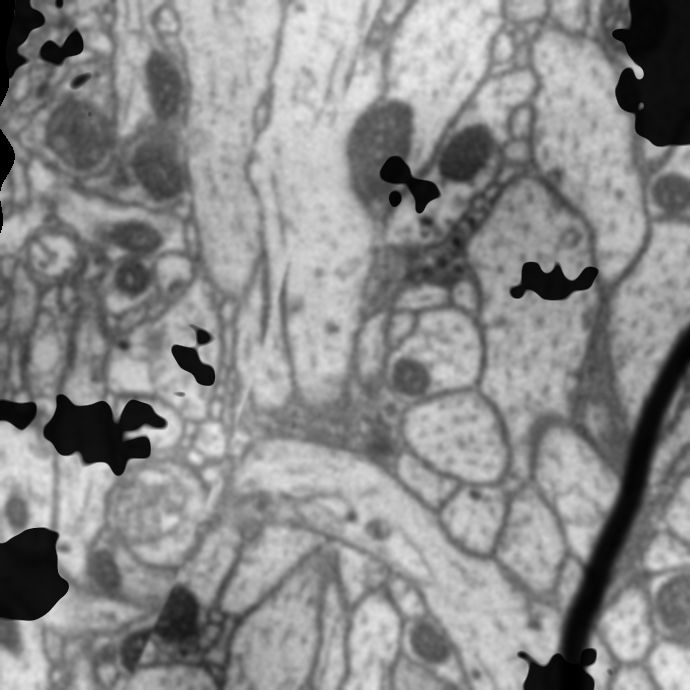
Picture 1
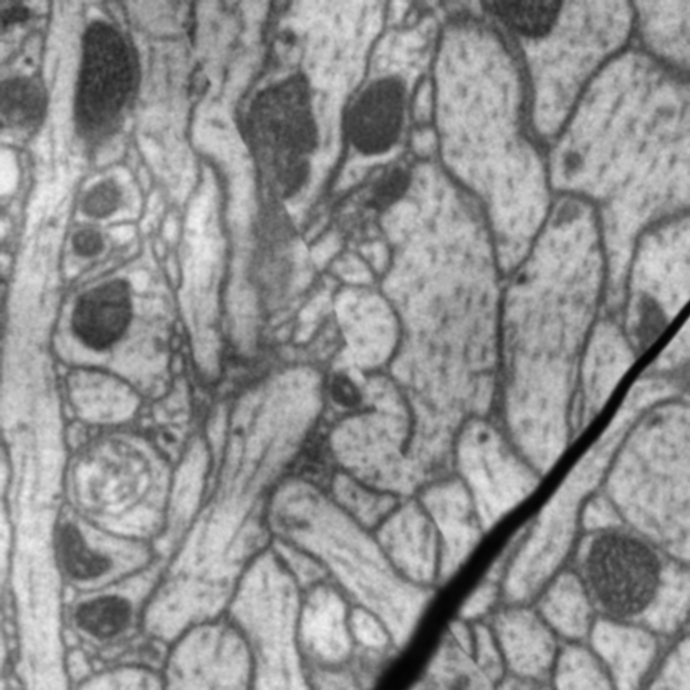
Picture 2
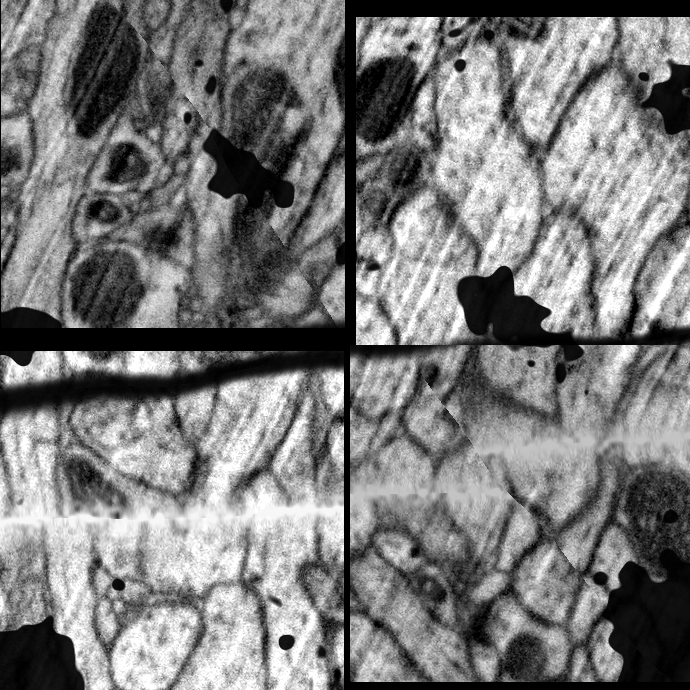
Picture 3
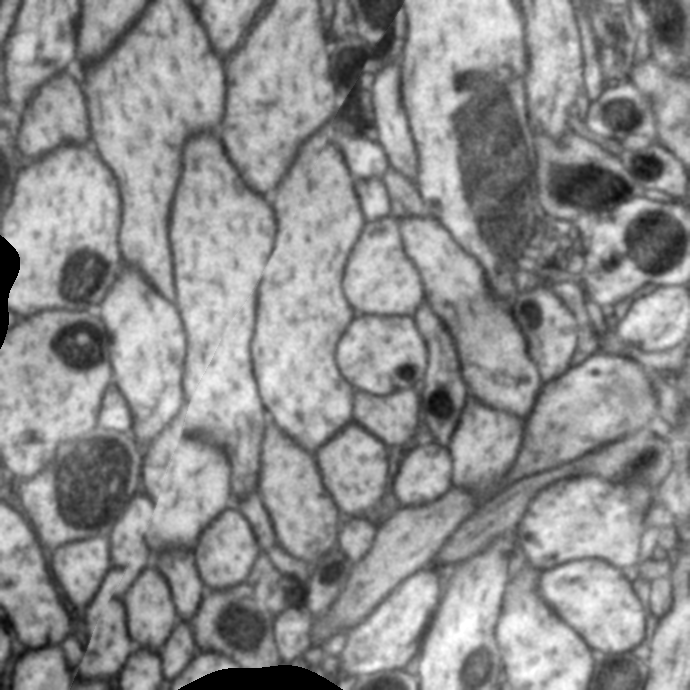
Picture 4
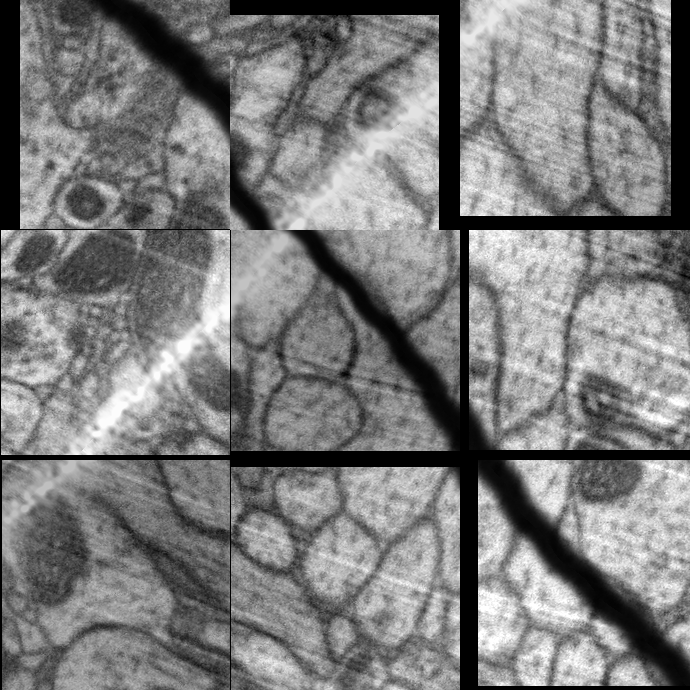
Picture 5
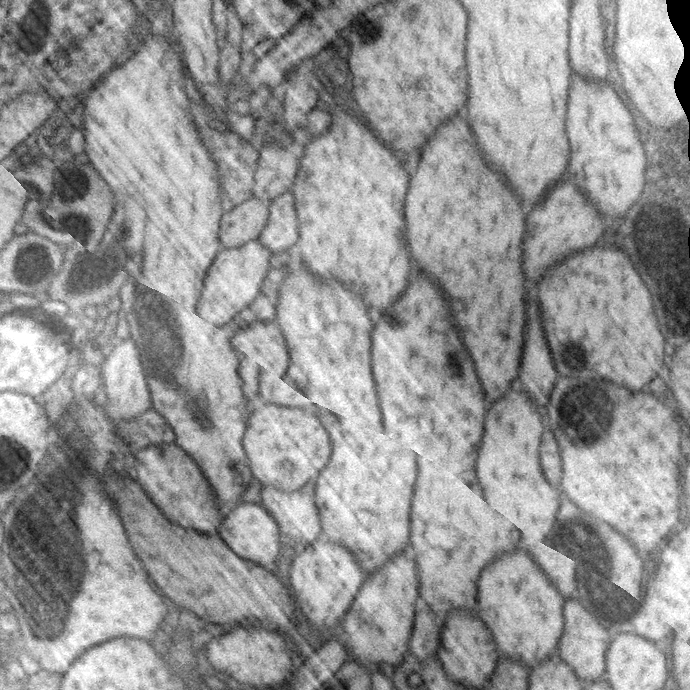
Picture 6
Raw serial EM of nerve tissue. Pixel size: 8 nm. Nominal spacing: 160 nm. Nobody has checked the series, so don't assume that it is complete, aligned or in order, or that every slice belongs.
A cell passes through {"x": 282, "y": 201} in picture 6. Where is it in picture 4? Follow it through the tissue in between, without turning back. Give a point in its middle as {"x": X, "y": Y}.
{"x": 374, "y": 198}

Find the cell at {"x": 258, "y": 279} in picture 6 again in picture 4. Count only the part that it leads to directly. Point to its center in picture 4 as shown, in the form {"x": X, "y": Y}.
{"x": 492, "y": 351}

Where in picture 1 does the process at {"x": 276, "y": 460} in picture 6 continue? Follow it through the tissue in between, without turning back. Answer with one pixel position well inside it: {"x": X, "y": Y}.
{"x": 459, "y": 433}

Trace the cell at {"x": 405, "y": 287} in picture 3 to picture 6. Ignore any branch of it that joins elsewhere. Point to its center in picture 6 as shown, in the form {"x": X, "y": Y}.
{"x": 363, "y": 497}

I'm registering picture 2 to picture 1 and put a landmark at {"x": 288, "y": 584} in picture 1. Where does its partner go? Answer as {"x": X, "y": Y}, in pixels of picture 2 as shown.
{"x": 225, "y": 594}

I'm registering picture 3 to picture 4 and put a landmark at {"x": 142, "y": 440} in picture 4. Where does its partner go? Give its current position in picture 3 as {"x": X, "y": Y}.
{"x": 616, "y": 479}

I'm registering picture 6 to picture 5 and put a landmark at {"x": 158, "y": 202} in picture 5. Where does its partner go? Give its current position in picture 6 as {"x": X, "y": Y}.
{"x": 85, "y": 185}

